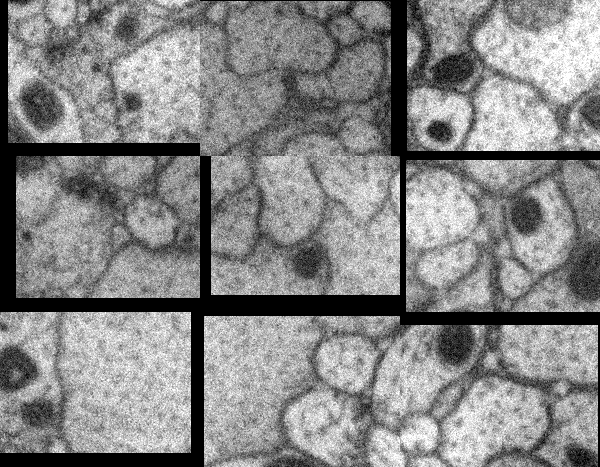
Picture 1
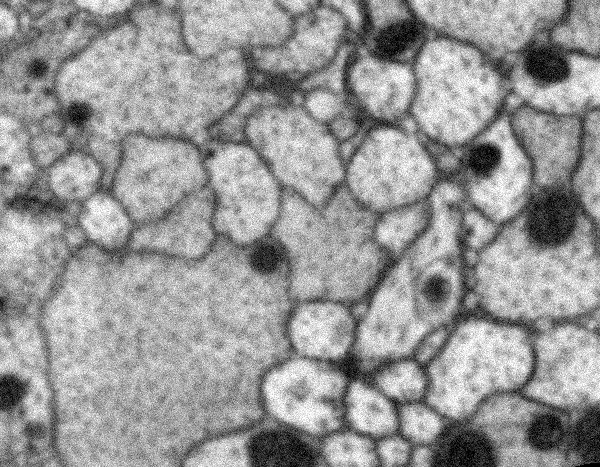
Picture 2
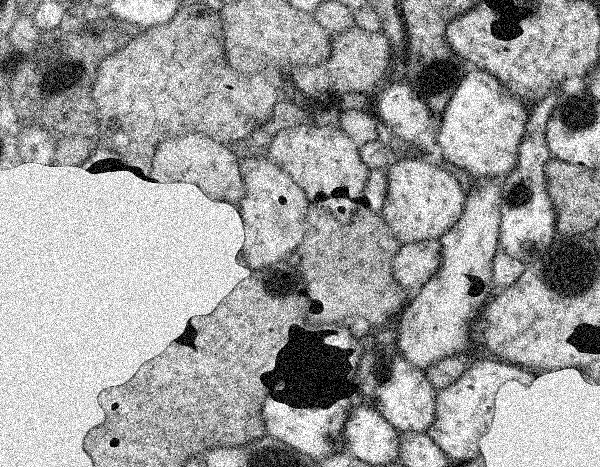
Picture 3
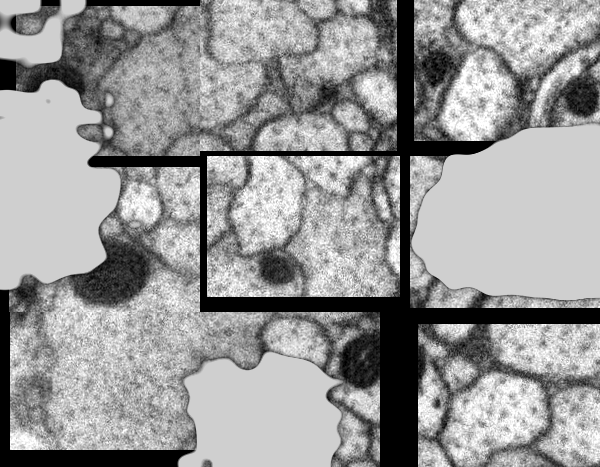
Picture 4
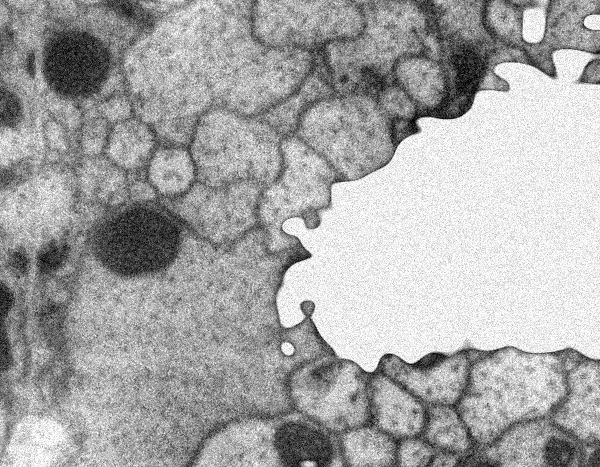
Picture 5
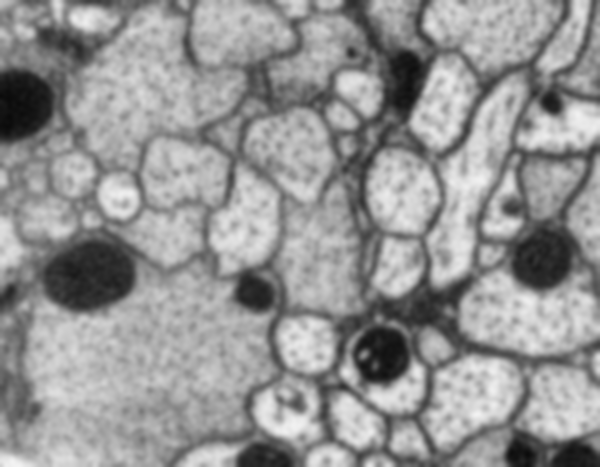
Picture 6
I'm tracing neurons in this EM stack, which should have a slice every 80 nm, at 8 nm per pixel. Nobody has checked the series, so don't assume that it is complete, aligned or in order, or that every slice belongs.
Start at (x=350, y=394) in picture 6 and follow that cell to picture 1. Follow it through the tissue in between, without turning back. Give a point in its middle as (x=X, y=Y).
(x=389, y=450)

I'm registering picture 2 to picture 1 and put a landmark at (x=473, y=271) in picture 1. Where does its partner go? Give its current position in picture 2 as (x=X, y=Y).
(x=439, y=228)

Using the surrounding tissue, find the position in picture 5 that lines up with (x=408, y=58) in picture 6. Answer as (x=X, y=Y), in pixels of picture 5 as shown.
(x=466, y=47)

